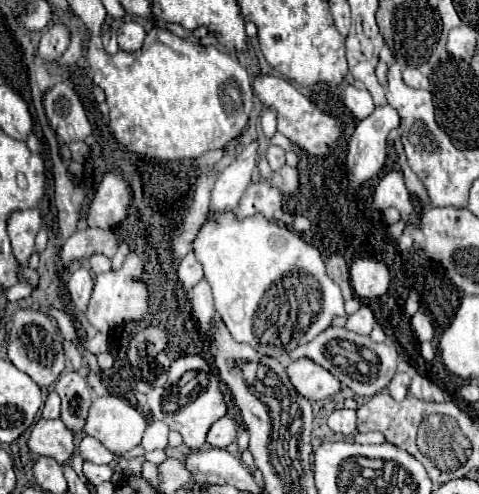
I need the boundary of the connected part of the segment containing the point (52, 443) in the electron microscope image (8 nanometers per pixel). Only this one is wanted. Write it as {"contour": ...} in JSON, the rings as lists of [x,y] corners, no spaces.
{"contour":[[[39,419],[31,431],[29,449],[35,457],[53,457],[57,463],[67,463],[75,451],[73,431],[61,419]]]}

